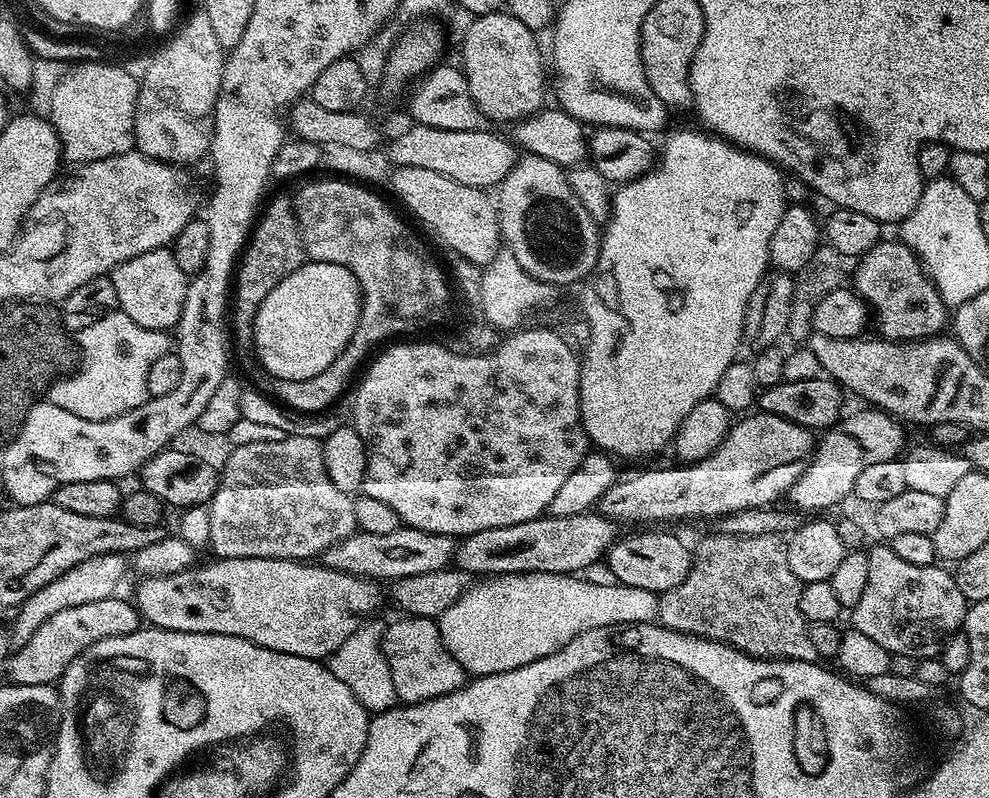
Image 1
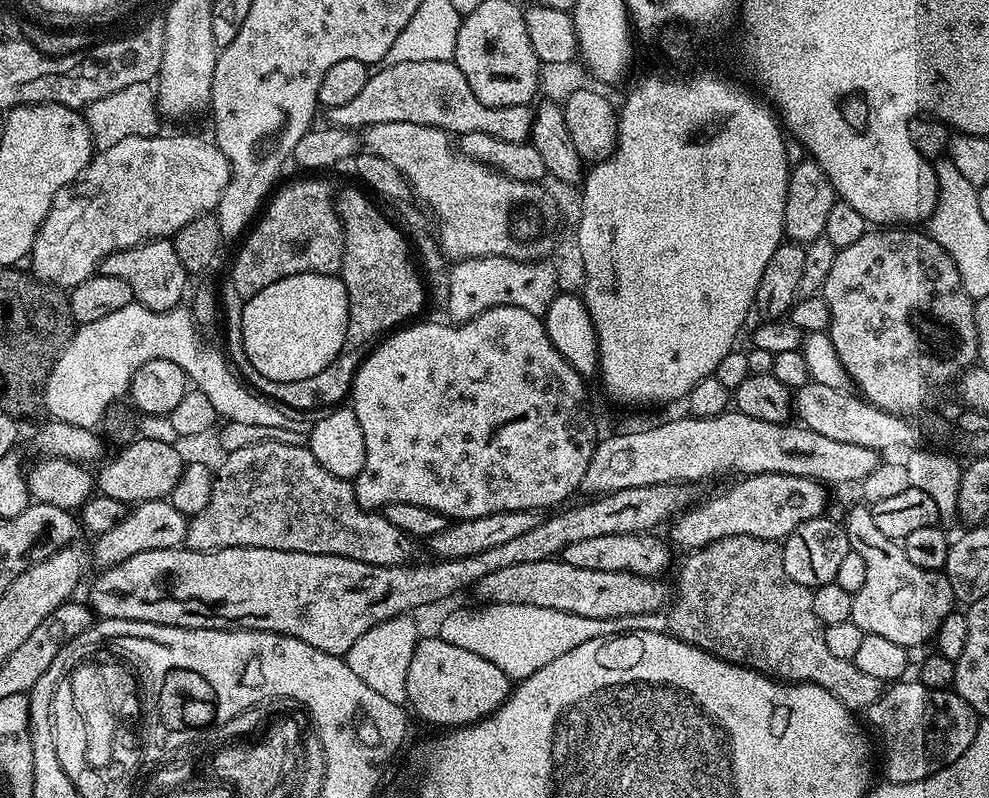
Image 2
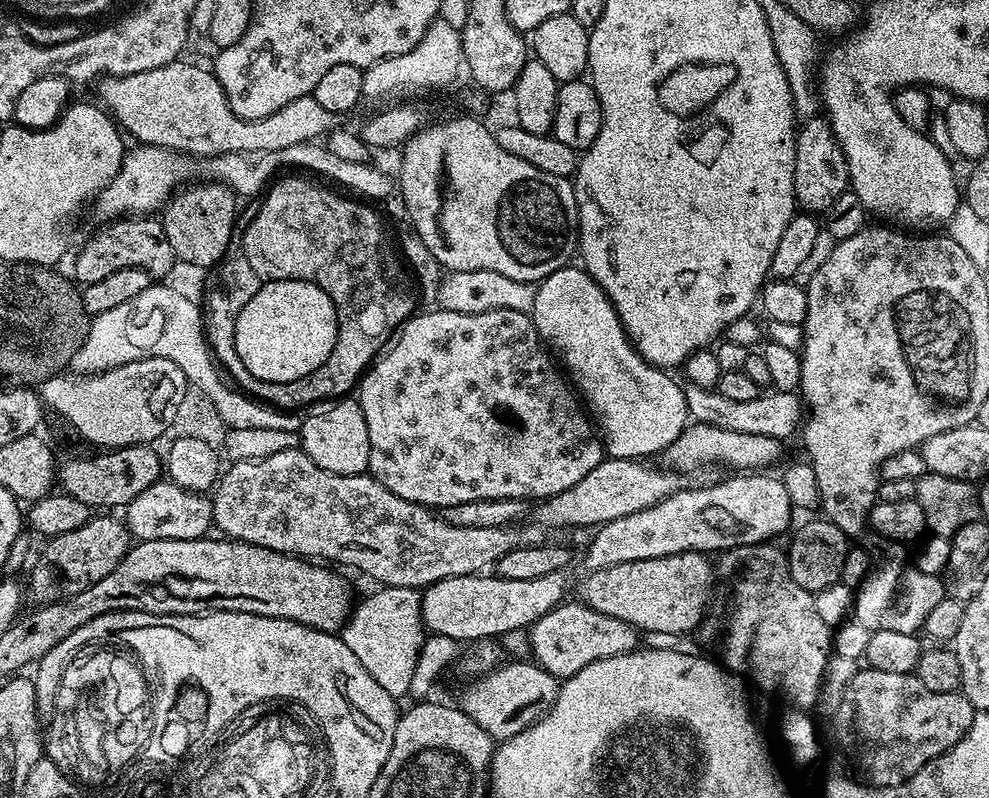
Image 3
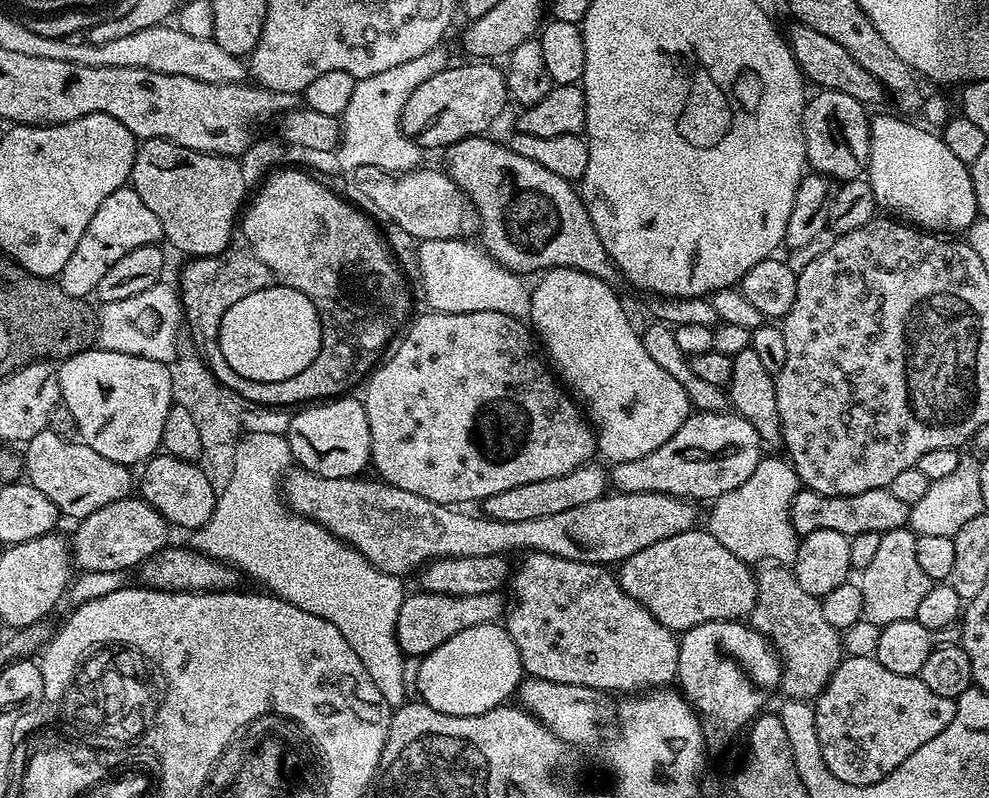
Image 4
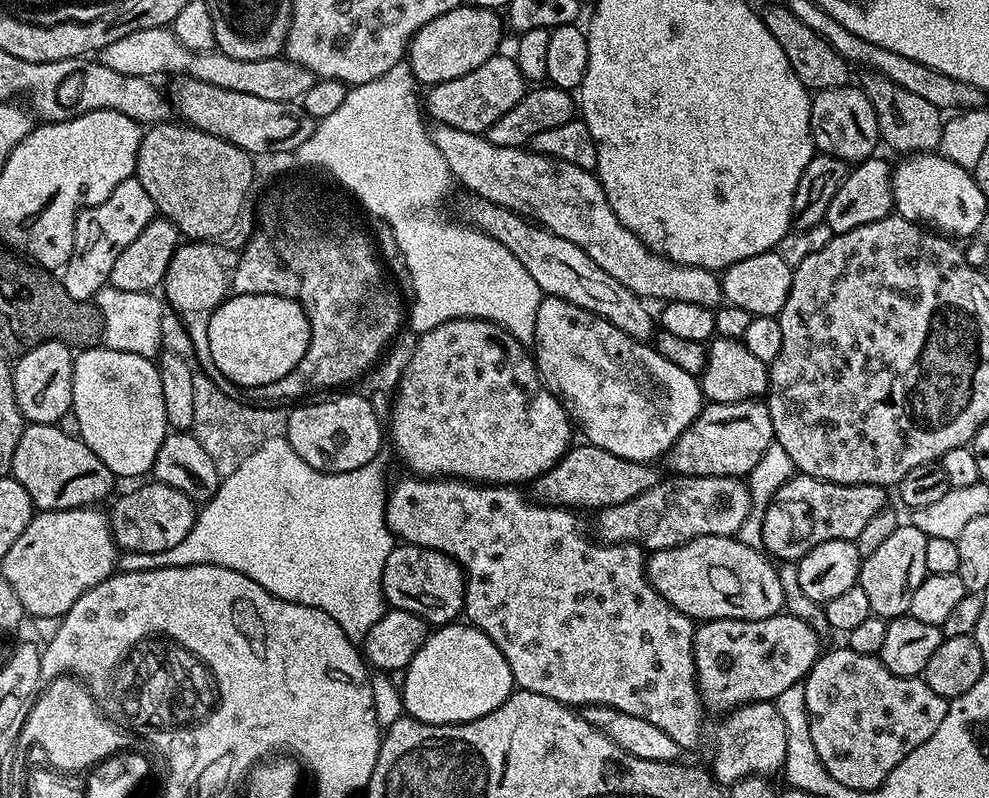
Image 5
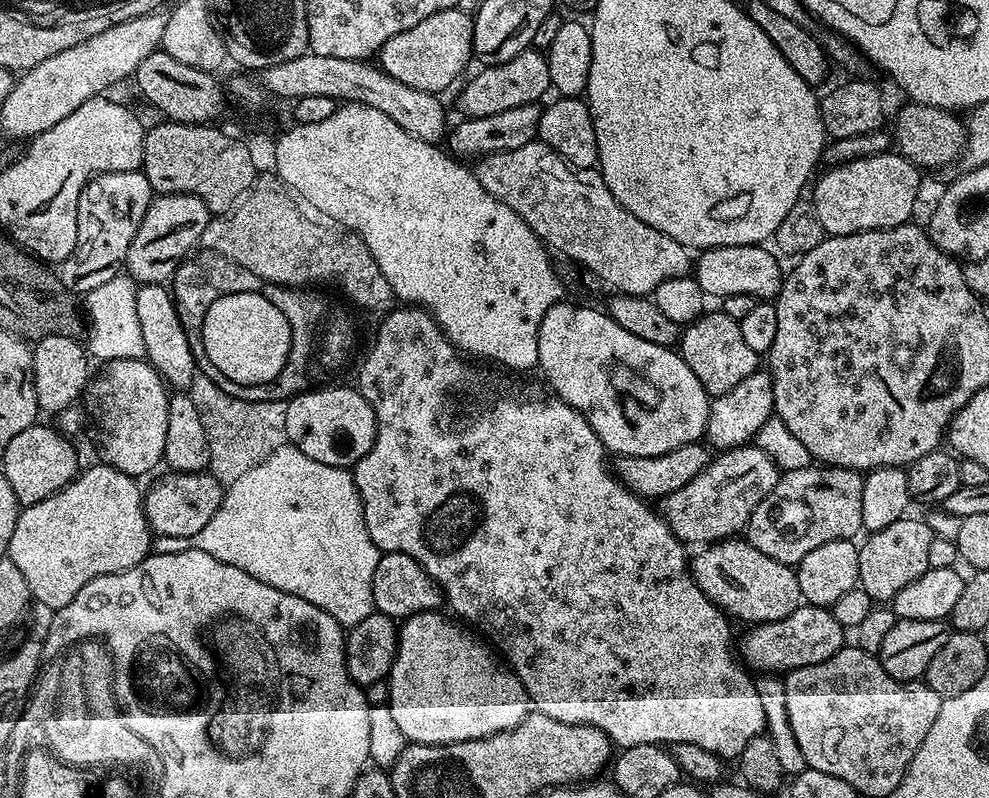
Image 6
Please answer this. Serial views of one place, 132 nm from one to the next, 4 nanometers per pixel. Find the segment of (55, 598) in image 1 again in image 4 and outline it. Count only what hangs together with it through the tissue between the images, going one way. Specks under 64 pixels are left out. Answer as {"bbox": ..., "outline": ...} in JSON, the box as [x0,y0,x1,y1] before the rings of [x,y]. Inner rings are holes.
{"bbox":[138,454,217,530],"outline":[[[156,454],[143,465],[144,473],[138,476],[138,496],[154,510],[168,519],[169,525],[187,530],[201,528],[214,514],[217,492],[210,486],[199,463],[174,458],[167,454]]]}

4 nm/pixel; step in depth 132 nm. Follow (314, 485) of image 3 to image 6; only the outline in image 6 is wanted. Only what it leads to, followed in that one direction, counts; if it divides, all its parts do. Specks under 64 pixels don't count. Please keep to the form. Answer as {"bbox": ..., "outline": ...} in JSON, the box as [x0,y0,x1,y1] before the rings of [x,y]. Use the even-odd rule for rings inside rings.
{"bbox":[659,448,780,546],"outline":[[[730,448],[717,456],[720,457],[717,460],[715,457],[698,478],[690,478],[682,490],[674,490],[674,494],[659,501],[660,515],[685,546],[707,546],[743,533],[758,502],[762,502],[762,498],[766,498],[780,481],[780,468],[763,448]]]}

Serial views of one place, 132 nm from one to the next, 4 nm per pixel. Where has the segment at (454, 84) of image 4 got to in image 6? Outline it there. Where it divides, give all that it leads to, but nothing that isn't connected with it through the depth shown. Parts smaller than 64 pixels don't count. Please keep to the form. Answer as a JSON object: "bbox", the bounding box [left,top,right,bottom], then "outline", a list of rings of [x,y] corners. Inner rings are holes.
{"bbox":[460,46,550,117],"outline":[[[531,46],[523,48],[514,58],[501,64],[489,64],[479,69],[481,72],[460,92],[460,108],[465,117],[498,114],[514,106],[526,106],[543,101],[543,96],[550,92],[550,66],[543,51]]]}

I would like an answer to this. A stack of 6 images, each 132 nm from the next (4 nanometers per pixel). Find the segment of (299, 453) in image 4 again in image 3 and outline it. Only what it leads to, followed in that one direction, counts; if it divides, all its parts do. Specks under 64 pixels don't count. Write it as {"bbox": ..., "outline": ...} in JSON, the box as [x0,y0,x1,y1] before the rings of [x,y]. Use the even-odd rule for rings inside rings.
{"bbox":[298,399,370,476],"outline":[[[337,399],[308,415],[303,417],[300,425],[298,444],[315,464],[322,466],[322,470],[343,476],[358,476],[367,473],[370,434],[366,430],[366,418],[355,399]]]}

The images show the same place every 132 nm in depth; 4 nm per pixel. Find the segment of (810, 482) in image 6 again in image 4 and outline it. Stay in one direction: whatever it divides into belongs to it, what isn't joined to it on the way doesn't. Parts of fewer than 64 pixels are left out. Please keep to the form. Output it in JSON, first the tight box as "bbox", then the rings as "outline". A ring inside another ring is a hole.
{"bbox":[789,488,910,538],"outline":[[[888,488],[862,490],[853,496],[823,496],[817,492],[801,490],[793,498],[789,520],[800,538],[814,534],[814,530],[838,530],[849,538],[871,532],[893,532],[909,523],[910,505],[901,502]]]}

